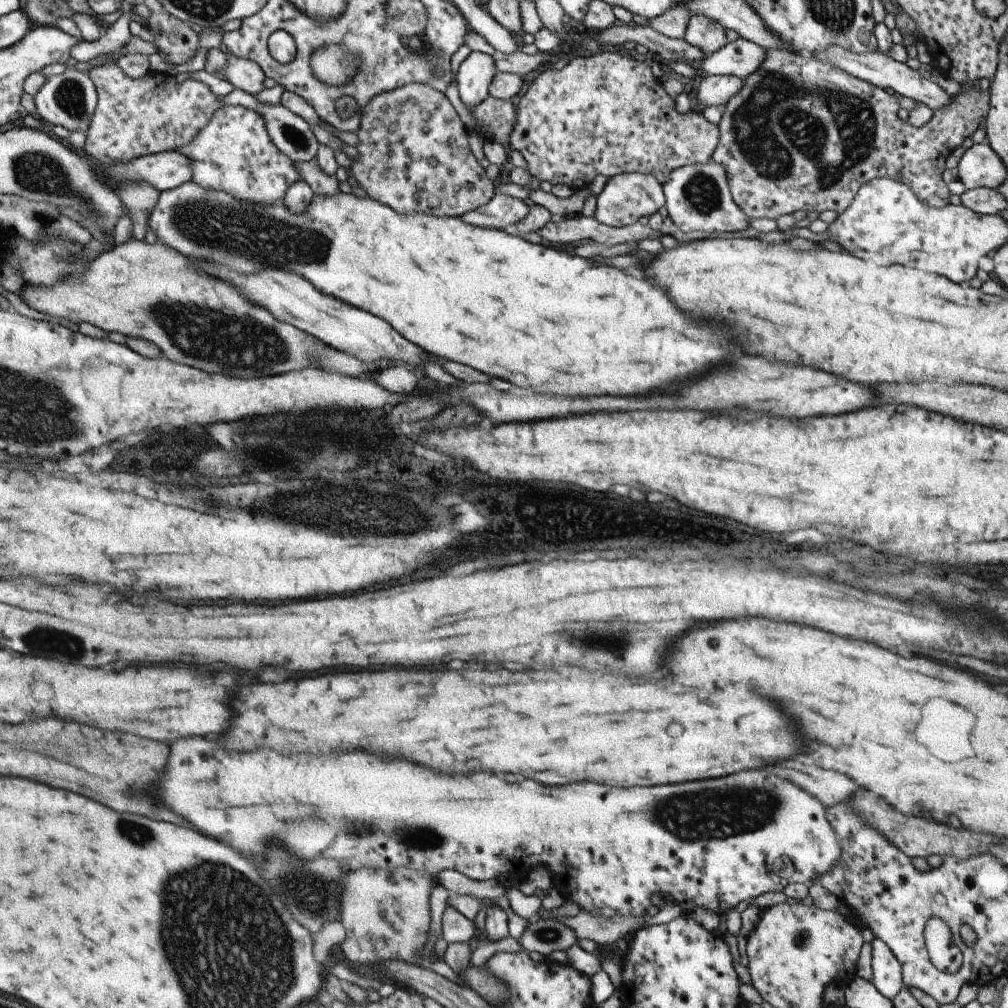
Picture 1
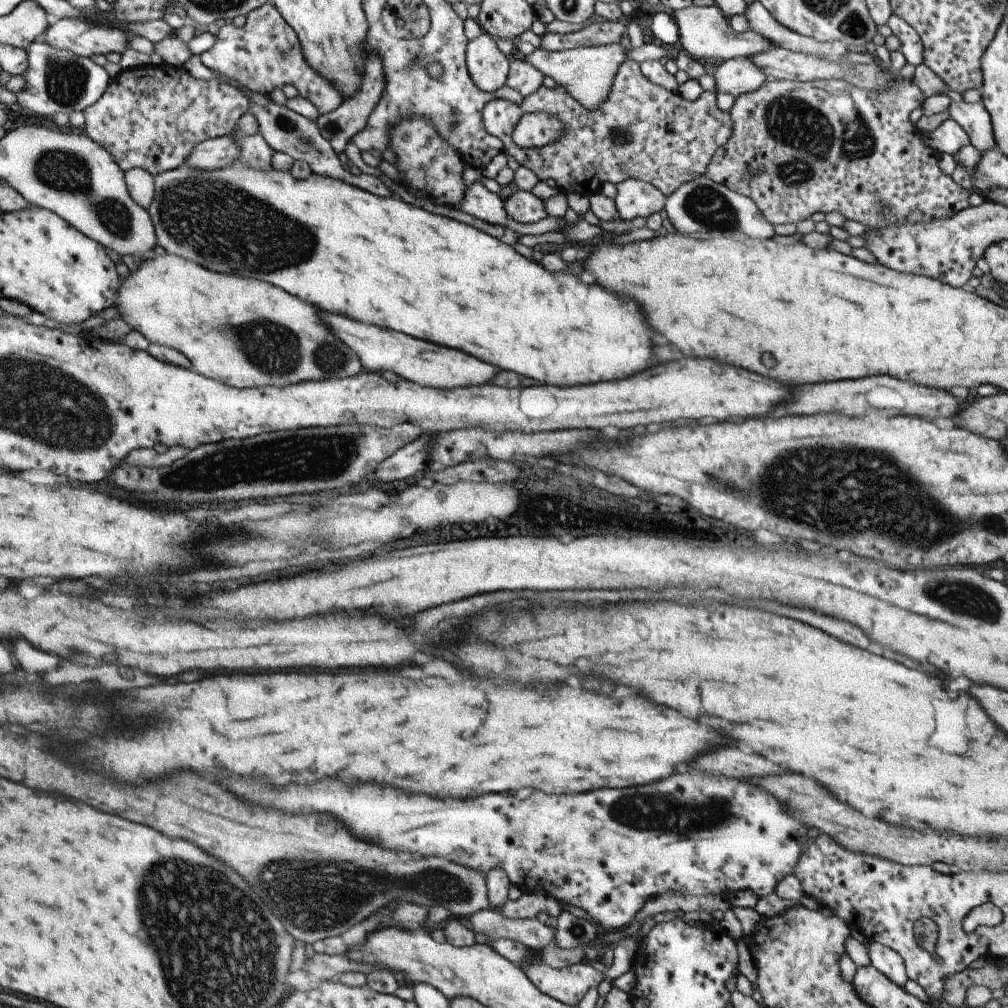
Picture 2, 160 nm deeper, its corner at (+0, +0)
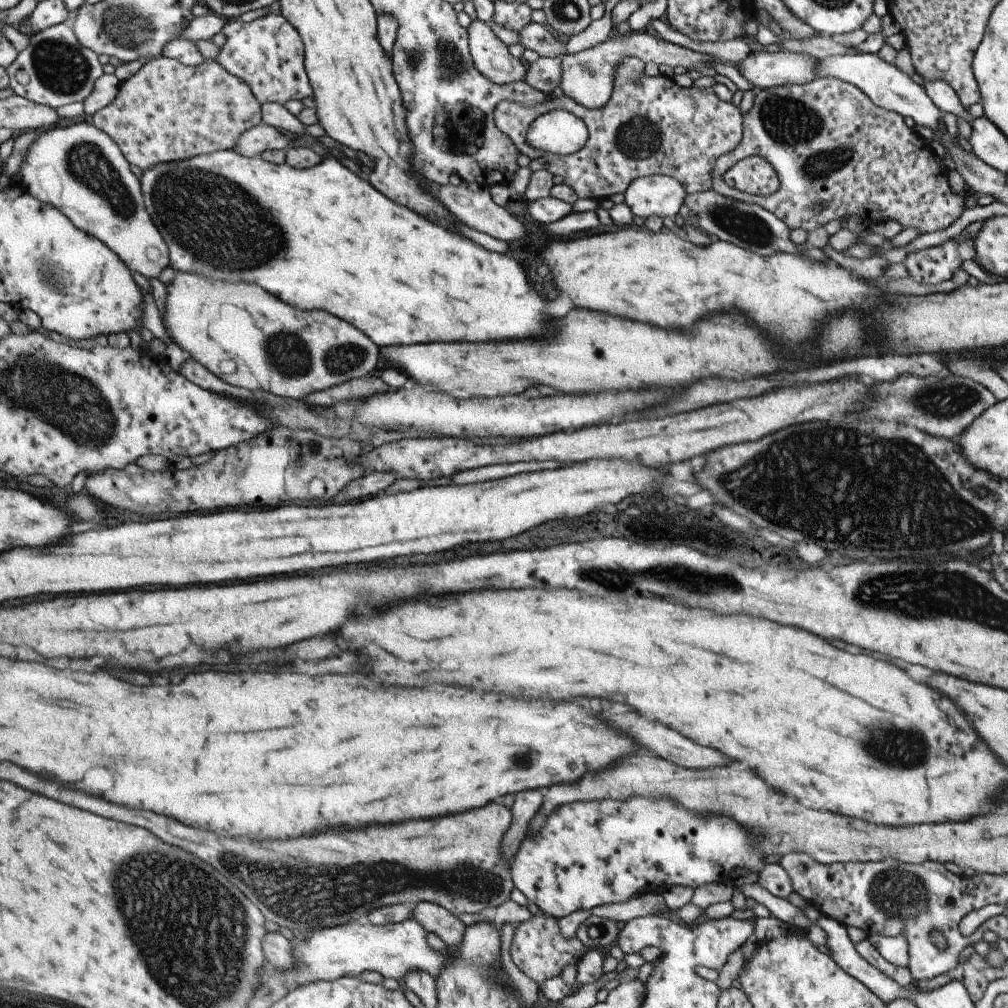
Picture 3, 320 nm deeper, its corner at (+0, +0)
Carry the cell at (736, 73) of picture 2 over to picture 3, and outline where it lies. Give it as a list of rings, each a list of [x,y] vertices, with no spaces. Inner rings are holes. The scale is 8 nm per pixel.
[[[753,51],[739,61],[737,71],[749,80],[752,86],[761,88],[773,85],[802,85],[819,79],[815,74],[816,58],[804,52]]]

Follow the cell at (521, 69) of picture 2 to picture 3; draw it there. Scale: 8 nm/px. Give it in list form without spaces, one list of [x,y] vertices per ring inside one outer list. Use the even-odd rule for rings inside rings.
[[[561,56],[539,57],[526,68],[524,80],[529,86],[551,96],[559,88],[561,76]]]

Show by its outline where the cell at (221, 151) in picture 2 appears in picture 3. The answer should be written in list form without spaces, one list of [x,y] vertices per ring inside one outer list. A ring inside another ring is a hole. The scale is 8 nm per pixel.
[[[259,123],[249,130],[242,132],[236,140],[233,151],[244,157],[257,157],[260,152],[271,149],[286,150],[290,140],[279,129]]]

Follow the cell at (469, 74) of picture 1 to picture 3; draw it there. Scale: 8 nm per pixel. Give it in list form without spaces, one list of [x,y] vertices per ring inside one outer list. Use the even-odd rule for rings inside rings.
[[[472,20],[466,28],[469,54],[475,68],[497,84],[523,81],[526,68],[518,58],[511,56],[489,24]]]

